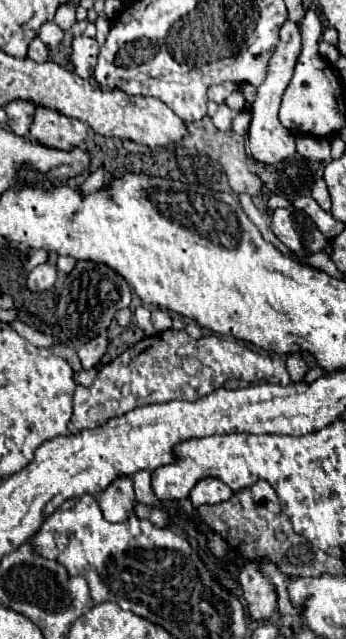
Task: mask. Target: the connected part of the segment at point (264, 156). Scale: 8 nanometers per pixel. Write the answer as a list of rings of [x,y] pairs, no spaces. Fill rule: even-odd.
[[[287,19],[279,31],[279,43],[275,47],[275,53],[269,61],[269,71],[267,71],[267,79],[263,81],[263,85],[257,89],[257,99],[251,105],[251,129],[247,135],[247,153],[261,161],[261,163],[279,163],[291,155],[297,153],[297,145],[295,145],[295,137],[279,123],[277,119],[277,111],[281,105],[281,95],[287,89],[291,77],[293,77],[293,67],[297,61],[297,55],[301,51],[301,25]]]

